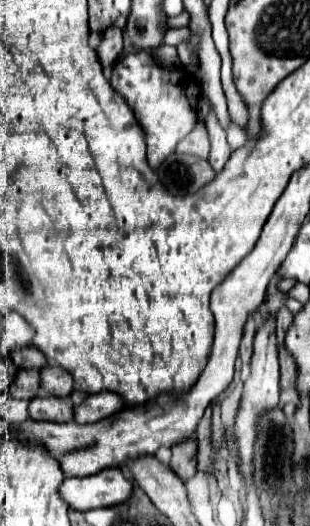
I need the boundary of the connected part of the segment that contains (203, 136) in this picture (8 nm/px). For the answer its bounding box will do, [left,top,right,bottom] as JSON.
[177,119,209,159]

